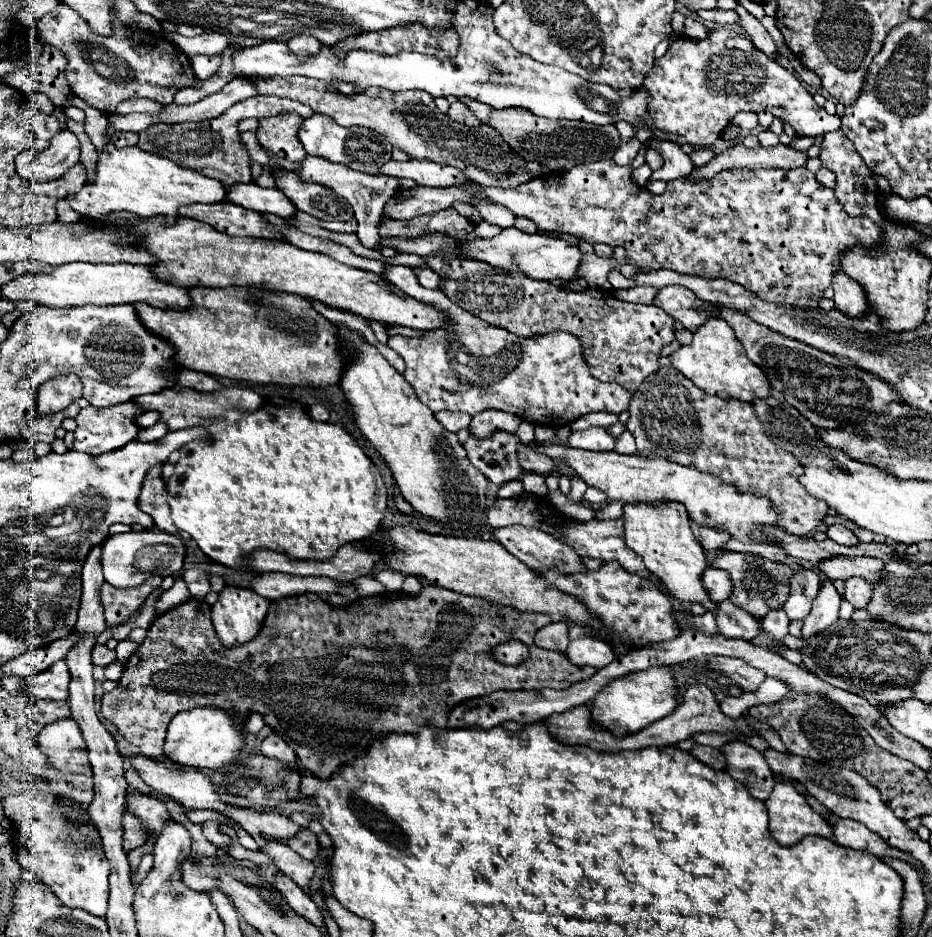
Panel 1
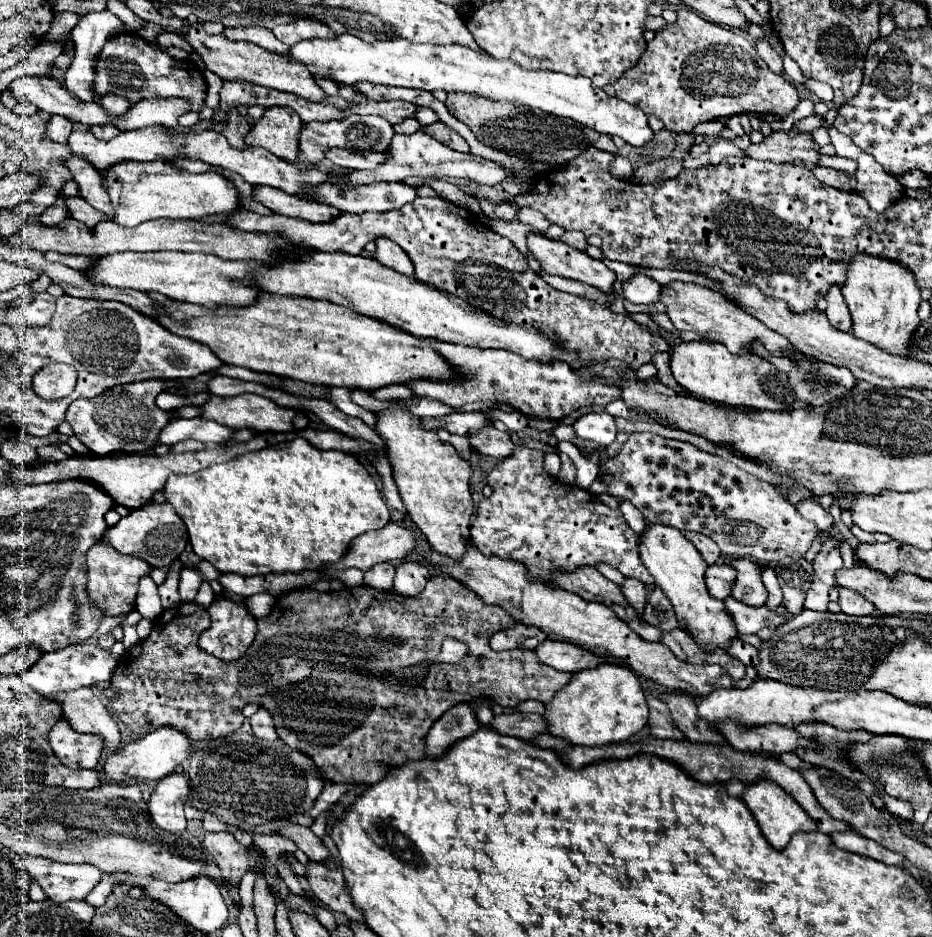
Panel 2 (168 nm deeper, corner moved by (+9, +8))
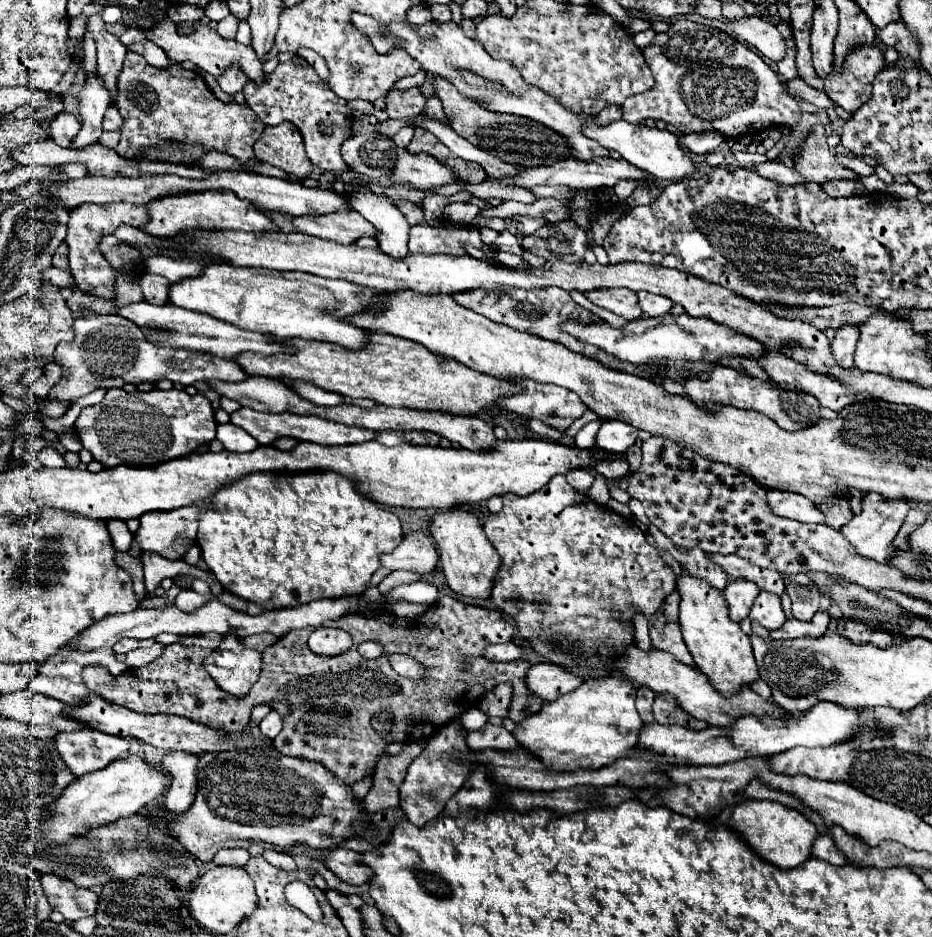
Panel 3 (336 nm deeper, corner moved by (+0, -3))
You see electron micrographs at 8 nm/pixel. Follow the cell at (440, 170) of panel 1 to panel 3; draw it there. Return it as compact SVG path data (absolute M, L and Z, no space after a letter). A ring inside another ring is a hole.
M285 61L285 63L279 63L277 69L273 73L269 73L265 77L263 83L253 83L249 81L243 89L243 95L245 95L245 101L247 105L259 115L259 119L265 123L265 125L279 125L281 119L287 119L291 121L303 135L303 143L305 143L305 151L307 151L307 157L311 159L313 165L325 169L325 171L345 171L347 165L343 163L341 159L341 143L351 137L351 123L353 123L353 111L347 107L347 101L337 97L329 87L327 83L315 73L313 67L309 65L299 65L299 63L293 63L293 61Z

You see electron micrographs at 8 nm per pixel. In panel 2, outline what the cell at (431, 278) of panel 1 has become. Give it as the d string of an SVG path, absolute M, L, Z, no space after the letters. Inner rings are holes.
M386 238L376 242L376 258L380 264L404 274L404 276L412 276L414 278L414 266L410 262L410 258L406 256L406 252L402 252L402 248Z

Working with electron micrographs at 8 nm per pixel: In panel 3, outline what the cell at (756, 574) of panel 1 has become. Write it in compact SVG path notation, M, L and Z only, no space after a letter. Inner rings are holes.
M761 591L759 597L755 599L749 619L759 621L767 631L779 629L787 621L787 617L783 613L783 607L781 607L781 599L777 595L767 593L767 591Z

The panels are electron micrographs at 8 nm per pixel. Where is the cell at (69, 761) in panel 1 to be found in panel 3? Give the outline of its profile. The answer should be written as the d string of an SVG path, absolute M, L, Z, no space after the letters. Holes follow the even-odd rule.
M95 729L61 731L55 735L55 745L69 771L77 777L105 769L129 753L129 741L125 737L103 735Z

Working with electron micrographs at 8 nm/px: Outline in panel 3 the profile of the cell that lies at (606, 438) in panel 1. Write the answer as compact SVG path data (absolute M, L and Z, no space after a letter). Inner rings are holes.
M601 421L601 429L597 433L597 447L609 453L625 453L637 441L639 429L623 421Z

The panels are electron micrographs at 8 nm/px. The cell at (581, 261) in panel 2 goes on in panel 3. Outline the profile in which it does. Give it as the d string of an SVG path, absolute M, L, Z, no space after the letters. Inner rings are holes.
M603 289L603 291L591 291L591 295L585 295L589 301L593 301L599 307L605 307L607 311L631 321L639 319L643 315L637 293L627 289Z

